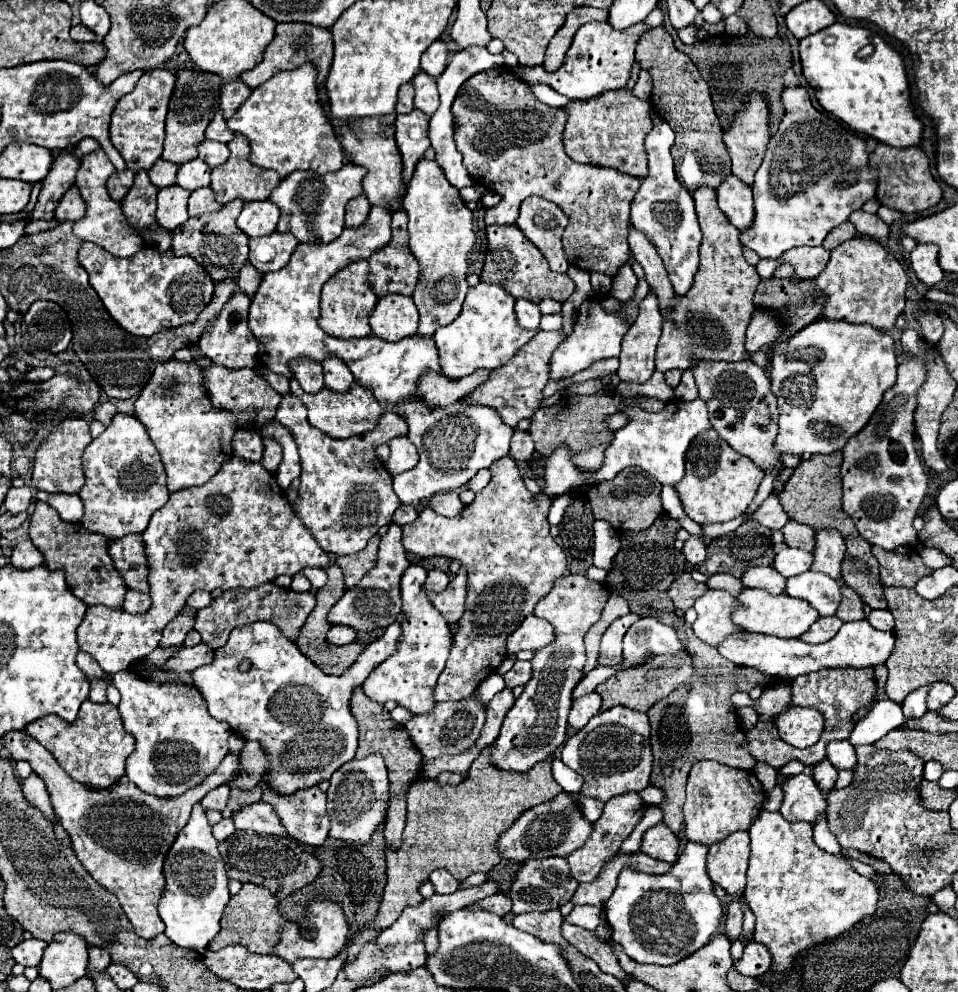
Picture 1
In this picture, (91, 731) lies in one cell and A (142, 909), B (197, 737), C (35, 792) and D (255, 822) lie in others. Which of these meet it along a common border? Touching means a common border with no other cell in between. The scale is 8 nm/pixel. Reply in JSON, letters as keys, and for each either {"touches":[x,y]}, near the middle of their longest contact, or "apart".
{"A":{"touches":[64,769]},"B":{"touches":[129,734]},"C":"apart","D":"apart"}

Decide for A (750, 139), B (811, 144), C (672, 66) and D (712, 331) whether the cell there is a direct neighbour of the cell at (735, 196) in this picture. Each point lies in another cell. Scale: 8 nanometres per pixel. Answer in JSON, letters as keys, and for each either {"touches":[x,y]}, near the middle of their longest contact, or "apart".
{"A":{"touches":[741,180]},"B":{"touches":[754,211]},"C":{"touches":[722,182]},"D":{"touches":[724,214]}}

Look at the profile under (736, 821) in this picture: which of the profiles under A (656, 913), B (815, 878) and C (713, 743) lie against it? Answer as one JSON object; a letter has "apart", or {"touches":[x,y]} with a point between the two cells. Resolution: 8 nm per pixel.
{"A":{"touches":[698,843]},"B":{"touches":[755,819]},"C":{"touches":[687,780]}}

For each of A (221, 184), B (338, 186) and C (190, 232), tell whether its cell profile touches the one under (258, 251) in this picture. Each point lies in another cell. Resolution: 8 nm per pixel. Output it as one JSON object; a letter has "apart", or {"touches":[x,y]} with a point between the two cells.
{"A":"apart","B":{"touches":[289,233]},"C":{"touches":[248,249]}}

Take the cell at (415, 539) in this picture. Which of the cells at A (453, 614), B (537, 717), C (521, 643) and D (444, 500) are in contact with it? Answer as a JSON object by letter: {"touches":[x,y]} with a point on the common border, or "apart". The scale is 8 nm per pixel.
{"A":{"touches":[465,593]},"B":{"touches":[549,591]},"C":{"touches":[513,631]},"D":{"touches":[444,515]}}

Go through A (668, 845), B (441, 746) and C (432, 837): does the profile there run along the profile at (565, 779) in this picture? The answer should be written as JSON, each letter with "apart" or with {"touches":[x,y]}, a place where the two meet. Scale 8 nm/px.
{"A":"apart","B":"apart","C":{"touches":[552,774]}}

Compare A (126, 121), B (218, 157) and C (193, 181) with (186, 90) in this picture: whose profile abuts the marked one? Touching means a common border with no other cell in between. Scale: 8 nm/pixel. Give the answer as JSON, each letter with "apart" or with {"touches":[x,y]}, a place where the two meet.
{"A":{"touches":[167,112]},"B":{"touches":[198,146]},"C":{"touches":[188,160]}}

